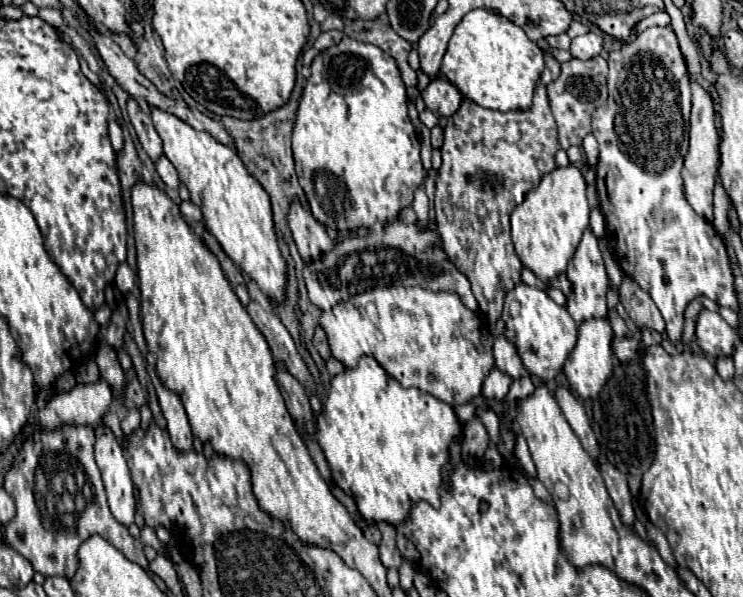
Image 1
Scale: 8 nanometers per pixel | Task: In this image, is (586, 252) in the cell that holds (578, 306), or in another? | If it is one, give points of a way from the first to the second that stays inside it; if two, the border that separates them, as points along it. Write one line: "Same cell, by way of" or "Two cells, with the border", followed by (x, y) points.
Same cell, by way of (586, 304), (590, 293)

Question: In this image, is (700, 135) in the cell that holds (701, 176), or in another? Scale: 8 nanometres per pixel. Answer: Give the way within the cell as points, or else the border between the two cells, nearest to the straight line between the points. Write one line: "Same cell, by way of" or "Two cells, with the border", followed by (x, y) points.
Same cell, by way of (705, 158)

